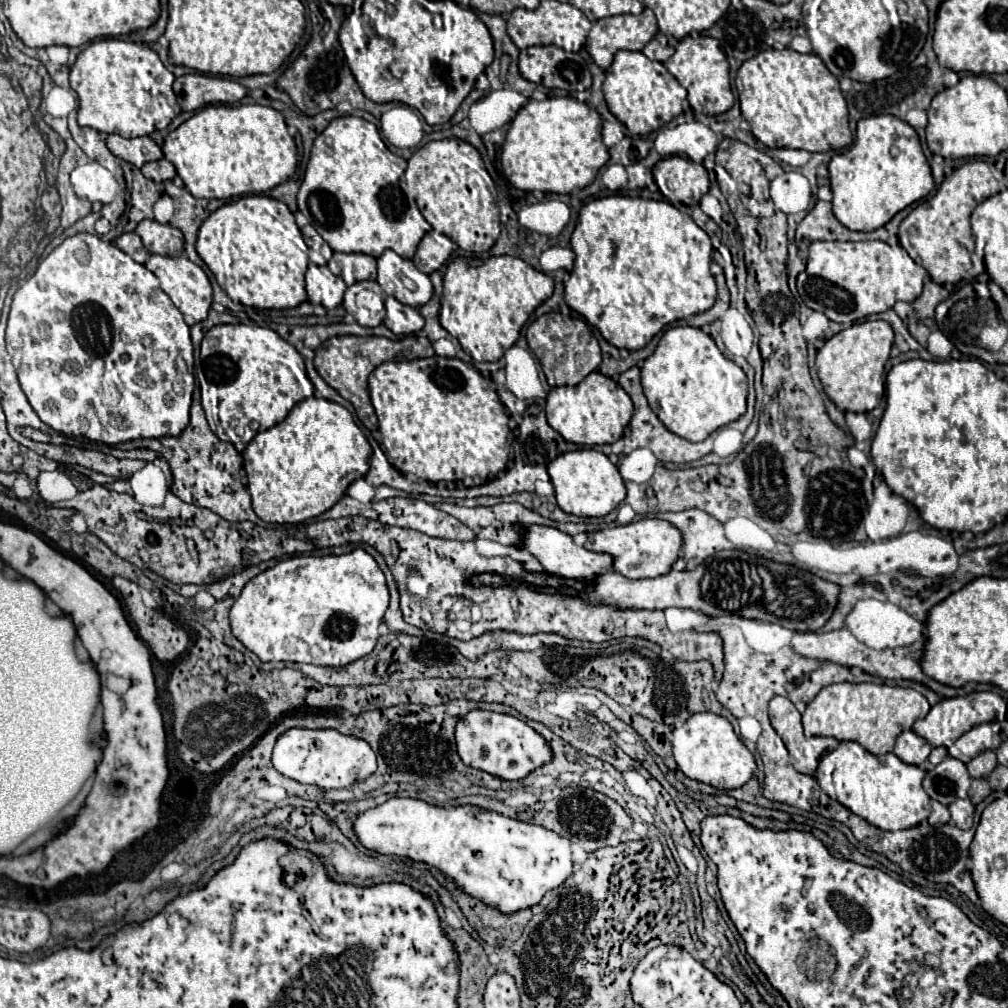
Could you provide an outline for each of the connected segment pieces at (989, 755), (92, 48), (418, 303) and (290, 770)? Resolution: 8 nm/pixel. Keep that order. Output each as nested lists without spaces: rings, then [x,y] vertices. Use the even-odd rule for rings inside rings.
[[[984,751],[984,753],[976,755],[966,767],[968,767],[970,777],[988,777],[996,765],[998,765],[998,761],[996,761],[994,751]]]
[[[98,39],[92,41],[74,61],[70,69],[70,87],[78,93],[78,123],[102,133],[118,133],[122,137],[142,137],[156,129],[166,129],[178,113],[176,95],[172,91],[174,75],[162,65],[158,53],[142,43],[122,39]]]
[[[386,249],[378,257],[378,283],[382,291],[390,297],[396,297],[400,303],[420,309],[432,297],[432,283],[426,273],[410,261]]]
[[[292,727],[276,741],[272,765],[282,775],[300,783],[312,783],[322,789],[342,789],[370,777],[376,771],[376,755],[364,739],[344,735],[336,729]]]

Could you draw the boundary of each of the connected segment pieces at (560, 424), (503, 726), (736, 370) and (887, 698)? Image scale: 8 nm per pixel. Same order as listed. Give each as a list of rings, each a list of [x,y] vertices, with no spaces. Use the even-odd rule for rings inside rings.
[[[594,371],[574,387],[556,387],[546,397],[548,425],[576,445],[604,445],[622,437],[634,405],[628,393],[610,377]]]
[[[472,709],[466,717],[460,717],[456,723],[456,747],[464,765],[498,775],[500,779],[516,781],[526,777],[536,767],[552,759],[552,751],[542,735],[538,735],[526,721],[484,709]]]
[[[672,327],[662,335],[656,351],[642,365],[642,387],[652,411],[658,415],[664,427],[688,441],[704,441],[710,433],[746,413],[746,373],[734,361],[724,357],[710,335],[696,327]]]
[[[834,683],[824,687],[806,707],[802,715],[804,735],[826,735],[838,741],[856,741],[874,755],[884,755],[894,749],[896,737],[910,729],[916,719],[926,717],[930,703],[914,689],[890,687],[876,683]]]

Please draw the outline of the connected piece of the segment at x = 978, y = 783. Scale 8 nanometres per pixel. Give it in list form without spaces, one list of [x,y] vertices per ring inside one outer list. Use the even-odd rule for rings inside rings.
[[[974,779],[970,789],[968,789],[968,795],[970,795],[970,801],[974,805],[978,805],[980,801],[984,801],[988,795],[990,795],[990,785],[986,779]]]

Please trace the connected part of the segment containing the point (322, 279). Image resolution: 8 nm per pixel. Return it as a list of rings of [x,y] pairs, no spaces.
[[[310,263],[306,271],[306,293],[308,301],[322,305],[326,309],[334,309],[342,303],[346,291],[346,283],[336,277],[328,267],[320,267]]]

